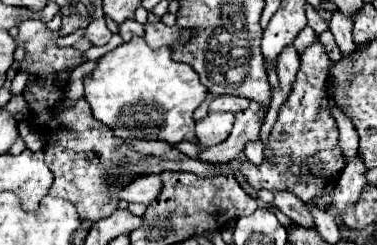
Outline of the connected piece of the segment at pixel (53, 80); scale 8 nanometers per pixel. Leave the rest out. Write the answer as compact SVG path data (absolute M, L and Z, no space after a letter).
M25 20L19 26L17 44L25 50L25 58L21 62L21 70L31 72L31 80L23 92L25 100L31 106L31 112L37 124L45 124L51 132L57 134L57 144L45 148L45 164L55 176L55 182L49 190L49 196L57 196L73 202L79 218L97 222L101 218L111 216L119 204L119 192L123 186L139 174L161 174L163 170L187 170L197 176L211 174L233 174L233 164L225 164L219 168L193 160L181 154L175 146L163 142L145 142L145 140L115 140L111 130L103 128L93 116L87 102L81 98L73 108L63 108L63 92L57 88L57 74L65 68L73 68L83 62L81 52L73 48L57 48L55 40L57 32L49 32L47 26L39 20Z

